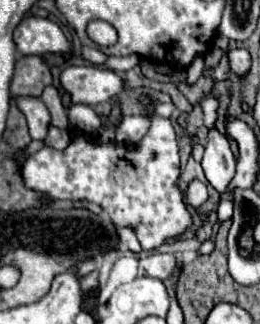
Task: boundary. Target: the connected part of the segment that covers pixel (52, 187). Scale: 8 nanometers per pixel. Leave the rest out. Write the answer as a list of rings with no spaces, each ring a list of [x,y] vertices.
[[[152,117],[150,131],[138,143],[136,153],[126,145],[100,145],[86,135],[80,135],[66,147],[66,151],[56,151],[44,145],[30,155],[22,167],[22,177],[28,189],[48,193],[52,199],[98,203],[112,217],[114,225],[130,225],[136,229],[142,249],[156,249],[166,239],[182,235],[192,221],[182,191],[176,185],[180,175],[178,165],[180,155],[172,121]]]

